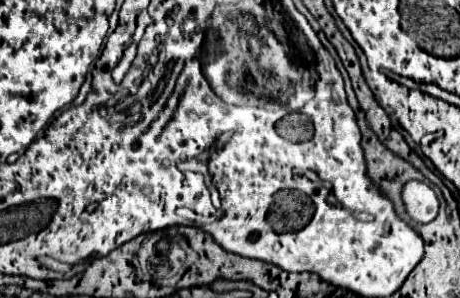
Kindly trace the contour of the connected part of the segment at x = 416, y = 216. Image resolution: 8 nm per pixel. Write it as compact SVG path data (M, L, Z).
M407 181L403 185L403 203L407 215L417 223L429 223L437 217L439 201L429 185L423 181Z

